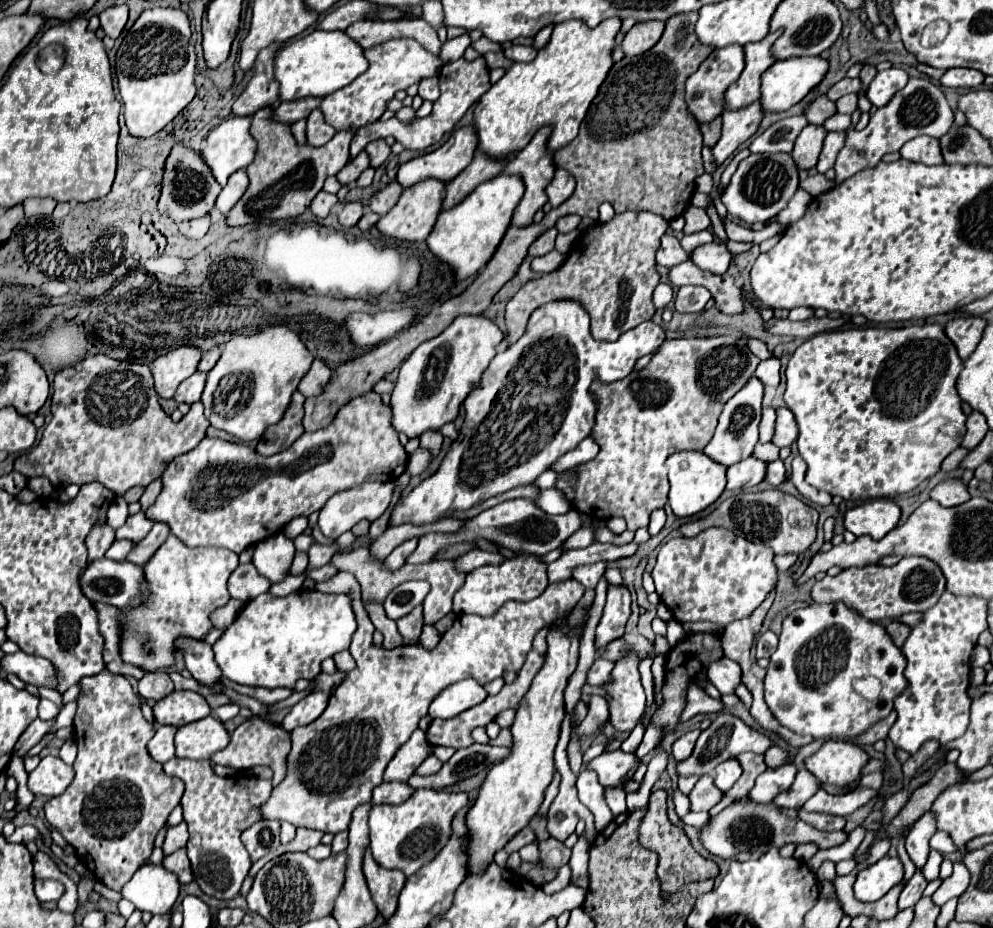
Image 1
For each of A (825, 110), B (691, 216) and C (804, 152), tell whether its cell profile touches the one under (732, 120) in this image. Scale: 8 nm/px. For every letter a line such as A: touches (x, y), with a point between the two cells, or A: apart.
A: apart
B: apart
C: apart

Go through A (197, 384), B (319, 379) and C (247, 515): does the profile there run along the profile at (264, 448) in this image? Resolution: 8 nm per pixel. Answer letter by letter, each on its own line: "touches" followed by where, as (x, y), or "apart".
A: apart
B: touches (301, 392)
C: touches (278, 451)

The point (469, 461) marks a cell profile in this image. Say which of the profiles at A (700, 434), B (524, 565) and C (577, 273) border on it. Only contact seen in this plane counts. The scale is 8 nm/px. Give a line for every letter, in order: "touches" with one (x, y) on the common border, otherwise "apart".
A: touches (596, 397)
B: apart
C: touches (588, 321)

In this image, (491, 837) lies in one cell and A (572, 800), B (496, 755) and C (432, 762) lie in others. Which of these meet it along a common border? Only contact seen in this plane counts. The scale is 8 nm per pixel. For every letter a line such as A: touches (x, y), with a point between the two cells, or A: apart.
A: touches (557, 741)
B: touches (502, 759)
C: apart

